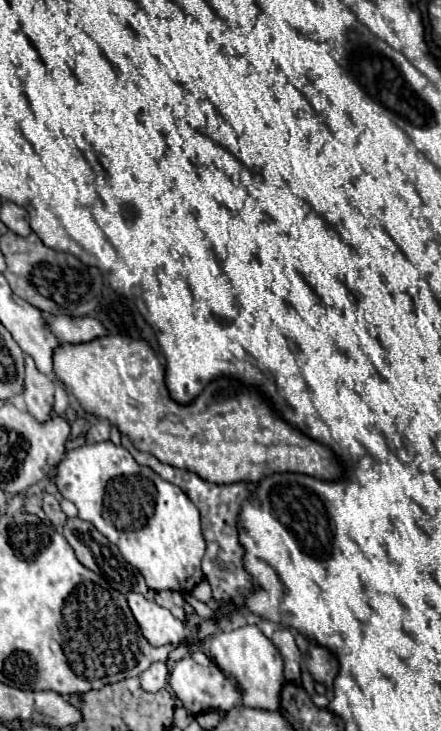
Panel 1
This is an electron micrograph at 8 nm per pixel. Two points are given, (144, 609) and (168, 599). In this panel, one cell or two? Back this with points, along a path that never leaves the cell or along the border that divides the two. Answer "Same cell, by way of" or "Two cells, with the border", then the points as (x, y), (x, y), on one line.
Two cells, with the border (154, 600), (157, 604), (159, 604), (159, 606), (167, 608), (167, 610), (170, 610), (177, 618), (179, 618), (180, 621), (183, 621), (185, 623)

